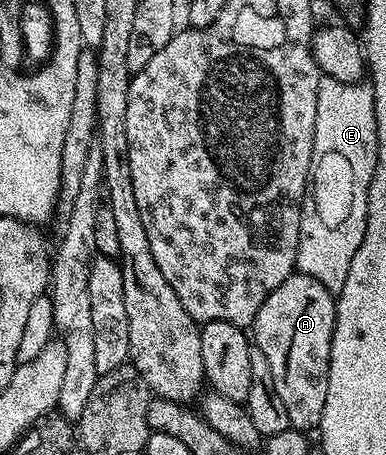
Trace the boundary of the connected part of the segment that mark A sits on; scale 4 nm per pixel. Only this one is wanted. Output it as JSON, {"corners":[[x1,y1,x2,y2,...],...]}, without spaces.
{"corners":[[301,272,292,273,265,303,261,303,261,311,257,311,253,326,253,344,265,351,265,359,269,359,269,371,273,371,273,383,285,403,285,411,289,415,292,429,304,431,318,430,321,415,325,411,325,395,329,391,329,363,331,362,331,340,335,330,336,298,317,279]]}

